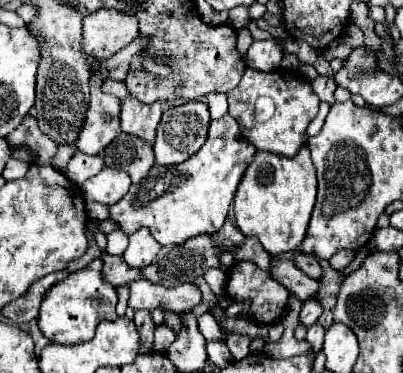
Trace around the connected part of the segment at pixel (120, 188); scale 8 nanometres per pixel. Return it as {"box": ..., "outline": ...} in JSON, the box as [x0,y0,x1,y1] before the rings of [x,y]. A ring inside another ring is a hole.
{"box":[82,168,130,206],"outline":[[[102,168],[96,176],[86,180],[86,184],[82,188],[84,188],[86,200],[94,200],[94,202],[112,206],[128,192],[130,176],[126,176],[124,170]]]}

